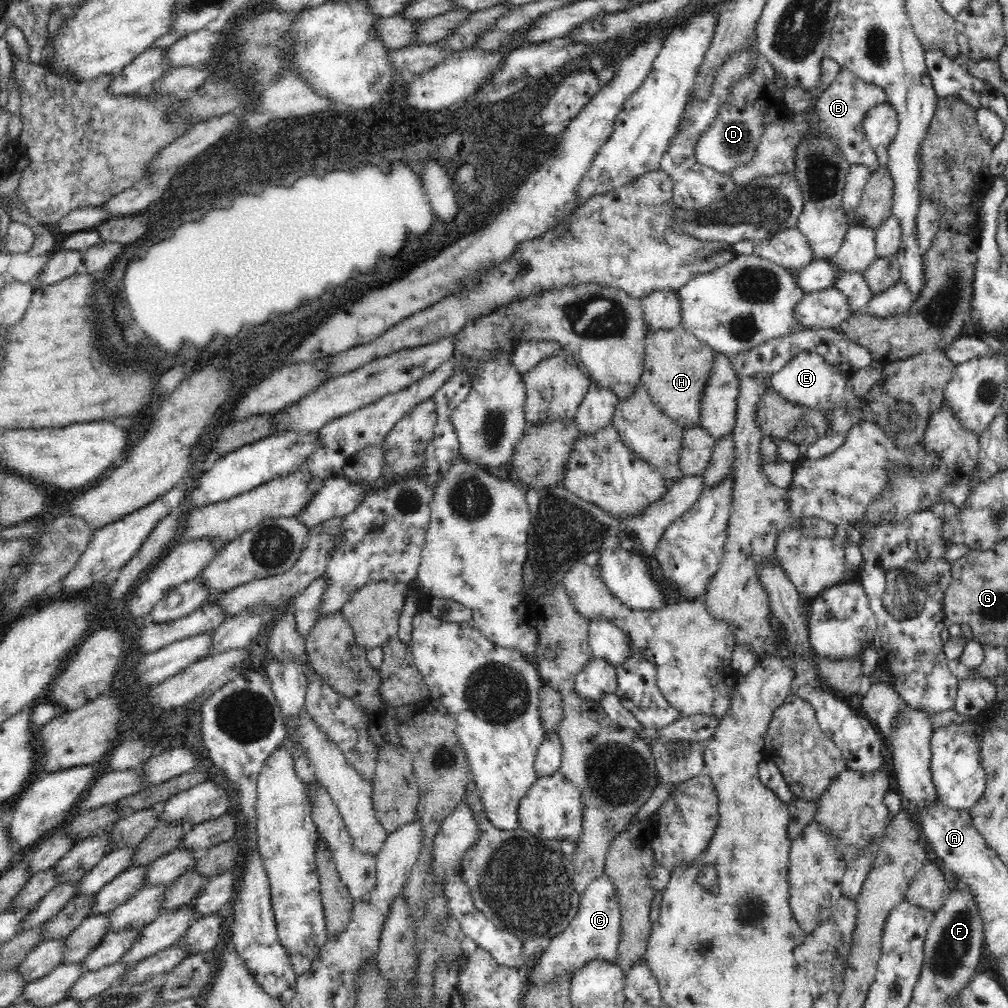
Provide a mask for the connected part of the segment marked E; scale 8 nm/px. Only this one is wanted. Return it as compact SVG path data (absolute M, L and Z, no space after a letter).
M800 351L779 371L770 376L770 387L792 403L808 406L826 415L830 428L817 442L804 451L804 457L819 459L832 454L844 444L848 432L863 418L863 398L852 391L851 377L828 364L816 351Z

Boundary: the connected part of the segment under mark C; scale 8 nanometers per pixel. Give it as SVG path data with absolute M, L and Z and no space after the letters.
M604 872L600 878L592 881L582 894L578 914L566 929L552 938L550 946L530 969L527 979L531 983L547 983L560 975L570 975L571 978L575 970L596 958L616 964L620 950L621 920L622 910L616 886Z

